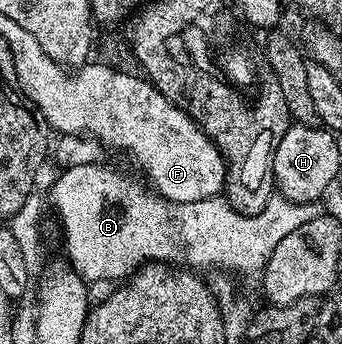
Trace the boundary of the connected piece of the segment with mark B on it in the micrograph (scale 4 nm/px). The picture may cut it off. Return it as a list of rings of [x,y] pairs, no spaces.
[[[98,162],[66,168],[53,184],[53,204],[61,215],[62,226],[65,227],[65,252],[70,260],[68,263],[78,276],[89,282],[120,281],[132,276],[141,265],[150,262],[184,266],[190,270],[217,267],[217,270],[227,272],[237,270],[258,273],[285,236],[319,214],[314,203],[293,203],[277,192],[272,193],[261,213],[251,216],[238,213],[224,195],[203,198],[199,202],[176,204],[173,200],[164,200],[144,183],[136,184],[123,173],[116,172],[113,168],[104,168],[103,164]]]

